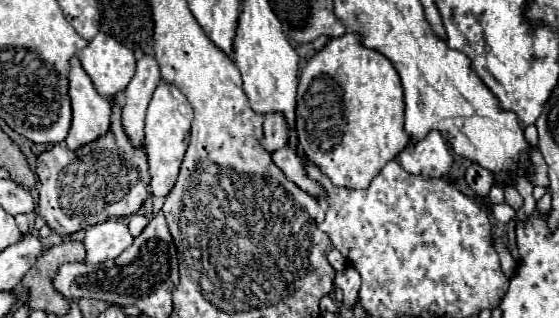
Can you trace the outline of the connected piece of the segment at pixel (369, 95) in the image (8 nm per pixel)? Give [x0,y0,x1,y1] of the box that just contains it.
[295,33,409,189]

